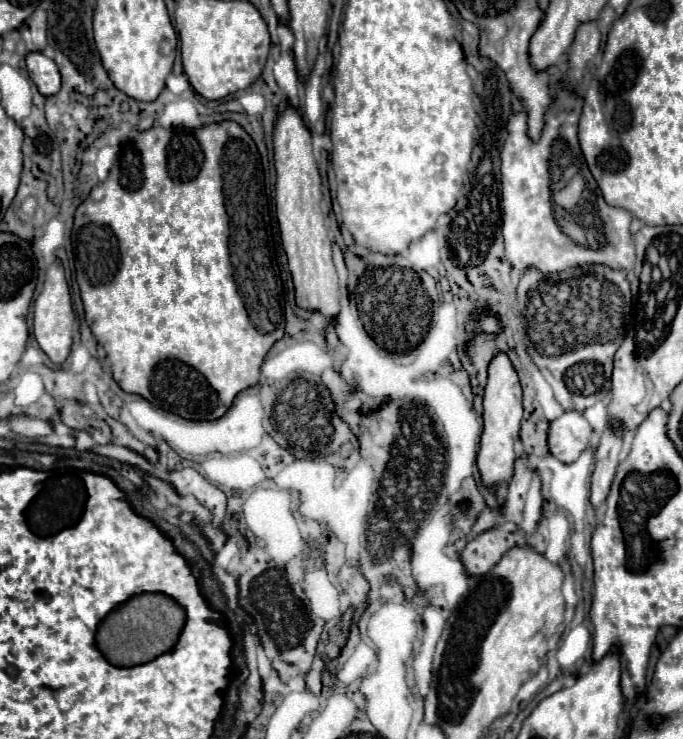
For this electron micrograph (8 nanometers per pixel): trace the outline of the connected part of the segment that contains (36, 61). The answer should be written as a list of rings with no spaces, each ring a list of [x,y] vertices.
[[[41,52],[29,54],[27,56],[27,72],[43,96],[51,96],[51,94],[59,92],[61,76],[59,76],[57,64],[51,58],[43,56]]]

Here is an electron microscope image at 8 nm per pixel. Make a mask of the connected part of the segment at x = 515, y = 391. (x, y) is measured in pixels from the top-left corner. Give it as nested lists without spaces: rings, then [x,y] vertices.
[[[495,354],[489,362],[489,376],[485,386],[485,400],[483,400],[483,434],[481,434],[481,448],[477,456],[477,466],[483,478],[483,484],[489,488],[495,488],[499,480],[509,480],[513,476],[513,464],[515,464],[515,450],[513,444],[519,438],[519,424],[523,418],[523,406],[521,406],[521,384],[517,378],[517,372],[509,360],[507,354]]]

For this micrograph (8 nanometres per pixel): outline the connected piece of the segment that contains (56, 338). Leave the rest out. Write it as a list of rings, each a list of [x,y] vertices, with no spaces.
[[[55,262],[49,266],[45,286],[35,300],[33,314],[35,314],[35,340],[39,342],[41,350],[51,358],[51,362],[61,364],[71,350],[71,326],[75,320],[73,308],[71,308],[71,294],[69,294],[69,286],[67,286],[61,262]]]

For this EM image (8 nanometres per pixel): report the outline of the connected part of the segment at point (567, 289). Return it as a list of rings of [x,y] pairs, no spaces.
[[[587,264],[575,266],[557,274],[543,274],[535,268],[527,268],[519,282],[519,290],[527,296],[525,306],[525,332],[527,348],[535,364],[541,368],[545,380],[553,388],[557,402],[565,410],[583,412],[595,402],[603,400],[611,390],[613,356],[623,342],[623,308],[625,308],[625,286],[629,286],[625,270],[613,270],[607,264]]]

